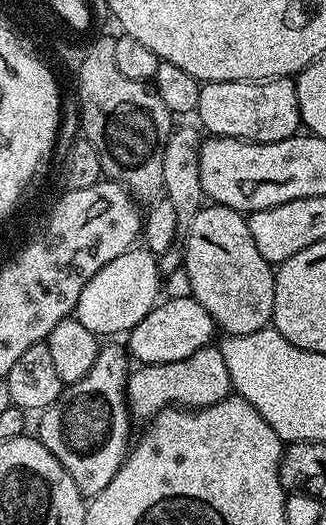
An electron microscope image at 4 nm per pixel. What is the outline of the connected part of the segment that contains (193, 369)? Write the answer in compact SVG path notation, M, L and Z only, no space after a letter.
M215 344L194 351L186 359L161 365L140 365L128 374L128 408L133 418L151 419L169 403L183 403L188 407L213 405L226 399L232 392L230 371L226 371L226 359Z

